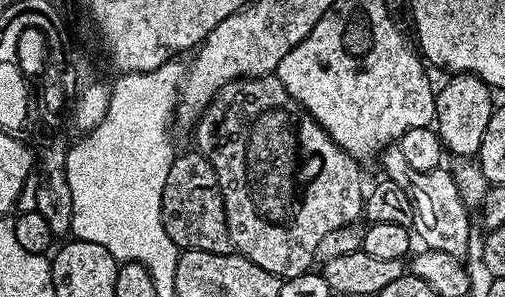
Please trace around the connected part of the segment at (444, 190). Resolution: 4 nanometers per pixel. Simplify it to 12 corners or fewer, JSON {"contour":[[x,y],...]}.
{"contour":[[397,147],[380,154],[387,178],[414,204],[425,248],[456,258],[470,213],[449,168],[416,171]]}

